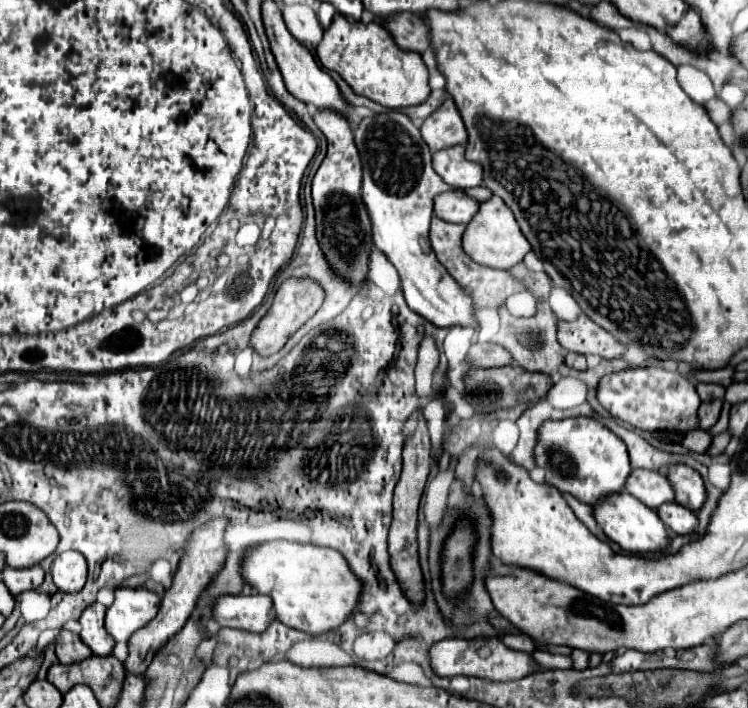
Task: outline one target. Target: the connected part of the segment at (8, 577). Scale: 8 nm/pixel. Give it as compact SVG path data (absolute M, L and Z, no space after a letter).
M34 565L30 569L4 567L2 571L2 583L8 587L8 591L12 591L12 595L36 589L42 585L42 581L44 581L44 571L40 565Z

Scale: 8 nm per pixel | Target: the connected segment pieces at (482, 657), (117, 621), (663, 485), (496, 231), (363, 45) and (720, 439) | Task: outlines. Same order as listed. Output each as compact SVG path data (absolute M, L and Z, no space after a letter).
M450 637L450 639L442 639L440 643L434 643L428 649L428 657L430 657L432 671L438 677L470 675L470 677L480 677L486 681L514 681L514 679L522 679L522 677L540 669L528 653L512 651L512 649L504 647L498 641L498 637L476 637L476 639Z
M118 587L114 603L106 611L106 631L116 643L128 639L146 627L158 613L160 597L146 587Z
M634 469L626 483L626 491L640 499L650 509L658 509L664 503L674 503L676 493L666 475L658 471Z
M492 197L486 203L482 203L482 207L478 209L478 215L468 223L466 233L462 237L462 247L464 251L480 265L486 267L496 267L496 269L510 269L514 265L518 265L526 253L532 251L530 243L526 241L526 237L522 235L510 207L506 207L506 203L500 197Z
M340 13L334 15L332 25L324 31L324 39L316 47L316 55L324 69L336 71L358 95L364 95L384 107L400 109L420 105L428 99L428 69L414 51L398 49L392 35L378 21L362 23Z
M720 433L720 435L716 435L716 437L712 439L712 443L710 443L710 447L706 449L706 455L710 455L710 457L720 455L720 453L724 451L724 447L728 445L728 441L730 441L730 433Z

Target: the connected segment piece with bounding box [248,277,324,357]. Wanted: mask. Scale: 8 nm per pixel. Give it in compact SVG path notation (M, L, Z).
M294 277L286 279L282 283L282 287L276 291L272 307L256 325L256 329L248 341L248 347L254 353L258 353L260 357L270 357L270 355L278 353L284 347L284 343L290 339L290 335L296 333L320 309L322 299L324 299L324 291L312 279L294 279Z

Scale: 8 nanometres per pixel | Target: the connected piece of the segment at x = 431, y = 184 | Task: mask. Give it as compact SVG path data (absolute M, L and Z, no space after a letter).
M386 111L360 123L356 147L364 167L362 197L370 211L374 245L396 267L408 307L436 327L470 325L478 329L472 295L446 273L428 241L434 197L450 187L434 173L430 149L422 141L420 131L406 115Z

